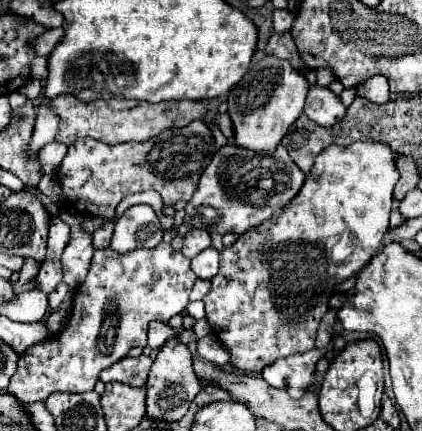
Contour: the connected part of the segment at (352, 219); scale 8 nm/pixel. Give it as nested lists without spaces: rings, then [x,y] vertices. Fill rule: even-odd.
[[[356,141],[348,147],[340,147],[340,145],[330,145],[328,149],[324,149],[324,153],[320,153],[316,157],[316,163],[312,167],[312,171],[306,175],[306,181],[302,185],[302,189],[298,191],[298,195],[294,197],[294,201],[290,201],[290,205],[286,205],[280,213],[274,215],[274,219],[264,221],[264,225],[250,229],[248,233],[240,235],[238,241],[230,247],[224,247],[220,253],[220,271],[216,277],[212,277],[212,287],[210,293],[204,297],[204,305],[206,305],[206,319],[214,331],[214,335],[220,339],[222,347],[228,351],[230,355],[230,363],[240,369],[240,371],[248,371],[248,373],[262,373],[264,367],[272,365],[276,359],[280,357],[288,357],[288,355],[296,355],[296,353],[304,353],[304,349],[312,349],[314,347],[314,339],[316,339],[316,329],[320,325],[320,319],[324,317],[324,313],[328,311],[328,301],[336,291],[336,285],[346,281],[348,277],[356,275],[364,265],[368,265],[368,261],[376,255],[376,251],[382,247],[382,239],[384,233],[388,231],[388,215],[390,215],[390,205],[392,205],[392,189],[400,177],[396,165],[394,165],[394,157],[396,153],[392,149],[388,149],[388,145],[384,143],[376,143],[376,141]],[[338,243],[348,243],[348,247],[352,249],[348,255],[344,255],[342,261],[336,261],[332,251]]]

